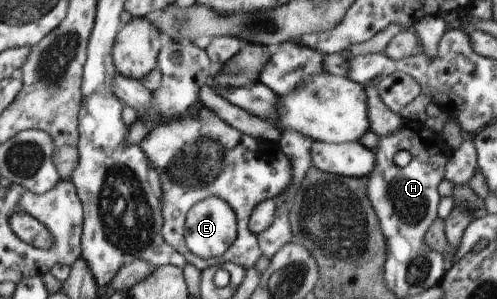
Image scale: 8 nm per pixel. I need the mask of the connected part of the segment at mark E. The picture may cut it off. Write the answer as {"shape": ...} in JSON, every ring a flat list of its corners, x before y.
{"shape":[[206,197,191,206,184,221,184,243,198,258,225,253,236,240,236,214,222,198]]}

